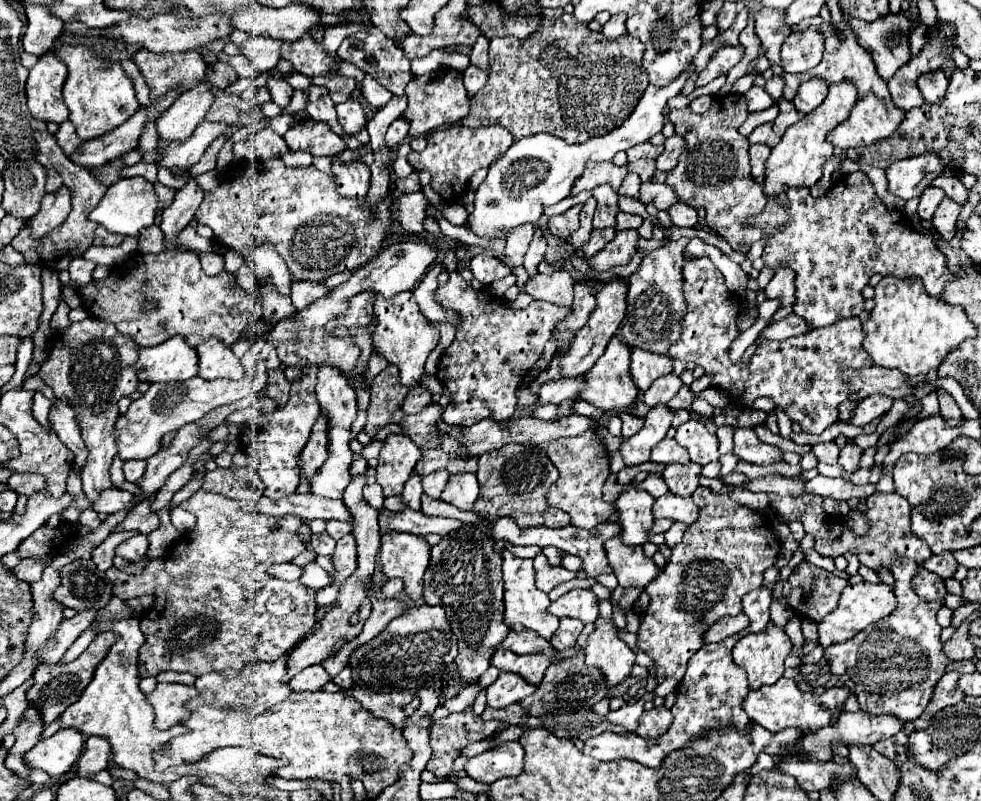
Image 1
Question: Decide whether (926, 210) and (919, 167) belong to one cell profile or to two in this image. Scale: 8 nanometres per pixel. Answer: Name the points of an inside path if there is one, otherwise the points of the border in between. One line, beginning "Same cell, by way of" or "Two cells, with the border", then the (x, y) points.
Two cells, with the border (920, 197), (924, 193), (924, 190), (926, 190), (928, 186), (932, 185)

